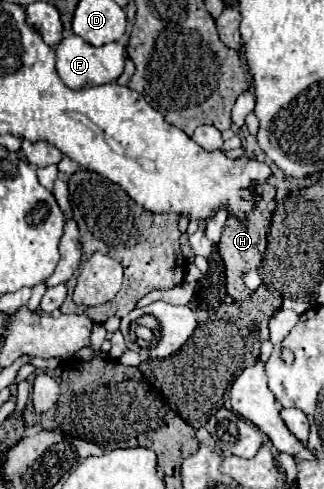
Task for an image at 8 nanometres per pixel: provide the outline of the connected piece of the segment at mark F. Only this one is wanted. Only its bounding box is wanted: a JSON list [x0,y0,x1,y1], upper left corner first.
[56,36,124,90]

